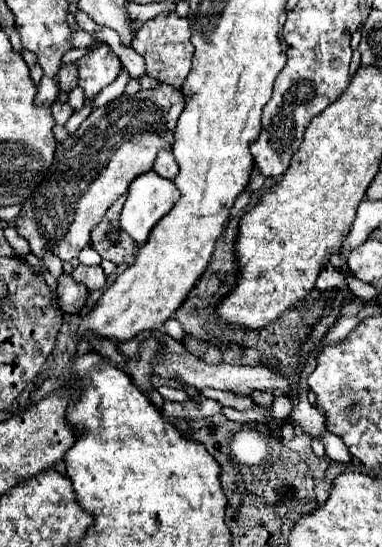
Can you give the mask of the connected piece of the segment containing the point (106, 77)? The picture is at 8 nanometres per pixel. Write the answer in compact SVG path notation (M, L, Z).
M98 45L98 49L90 51L76 65L80 71L78 85L84 89L88 99L92 99L106 85L110 85L122 69L120 59L108 45Z

